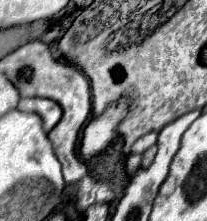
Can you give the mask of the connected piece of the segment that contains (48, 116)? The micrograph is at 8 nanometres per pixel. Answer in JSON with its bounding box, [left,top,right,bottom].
[17,98,61,132]

